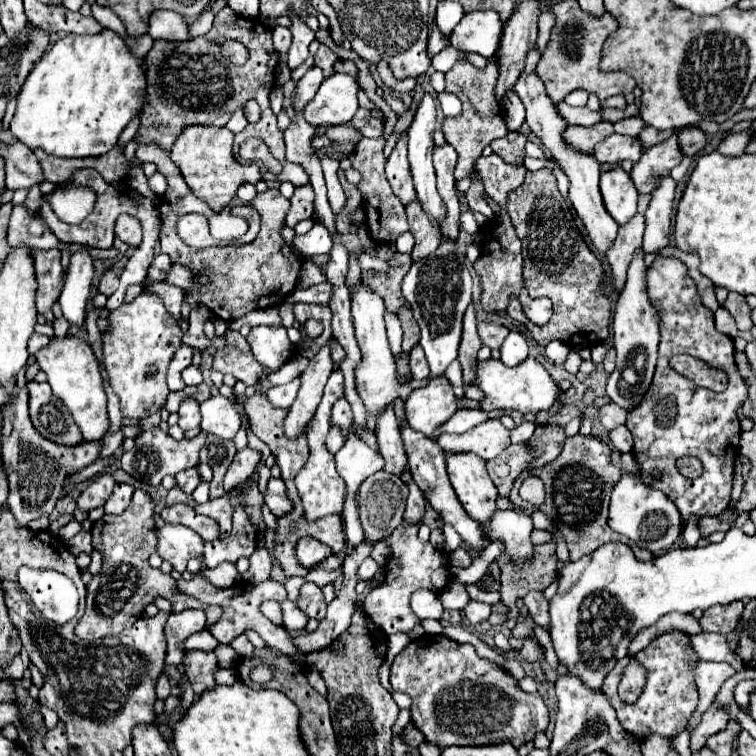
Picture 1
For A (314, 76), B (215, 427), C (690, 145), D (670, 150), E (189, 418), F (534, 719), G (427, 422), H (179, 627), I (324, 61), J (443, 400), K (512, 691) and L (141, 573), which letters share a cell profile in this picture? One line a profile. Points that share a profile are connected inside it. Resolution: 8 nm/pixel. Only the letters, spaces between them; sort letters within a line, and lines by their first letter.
A
B
C
D
E
F K
G J
H
I
L

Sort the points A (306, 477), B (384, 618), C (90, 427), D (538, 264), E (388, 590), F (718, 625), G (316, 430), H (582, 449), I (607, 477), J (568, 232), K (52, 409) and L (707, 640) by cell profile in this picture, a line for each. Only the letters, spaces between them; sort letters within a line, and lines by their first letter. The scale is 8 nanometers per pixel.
A G
B E
C
D J
F
H I
K
L

